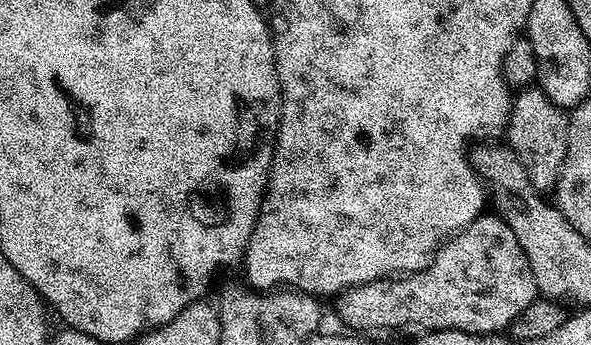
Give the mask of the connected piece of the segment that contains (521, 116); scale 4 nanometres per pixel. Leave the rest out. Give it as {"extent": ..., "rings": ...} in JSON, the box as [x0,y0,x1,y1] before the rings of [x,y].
{"extent":[505,85,568,193],"rings":[[[532,85],[520,90],[512,98],[505,128],[505,143],[521,161],[521,165],[527,170],[529,181],[540,193],[550,192],[559,180],[559,170],[567,152],[568,122],[564,110],[551,103],[538,86]]]}

